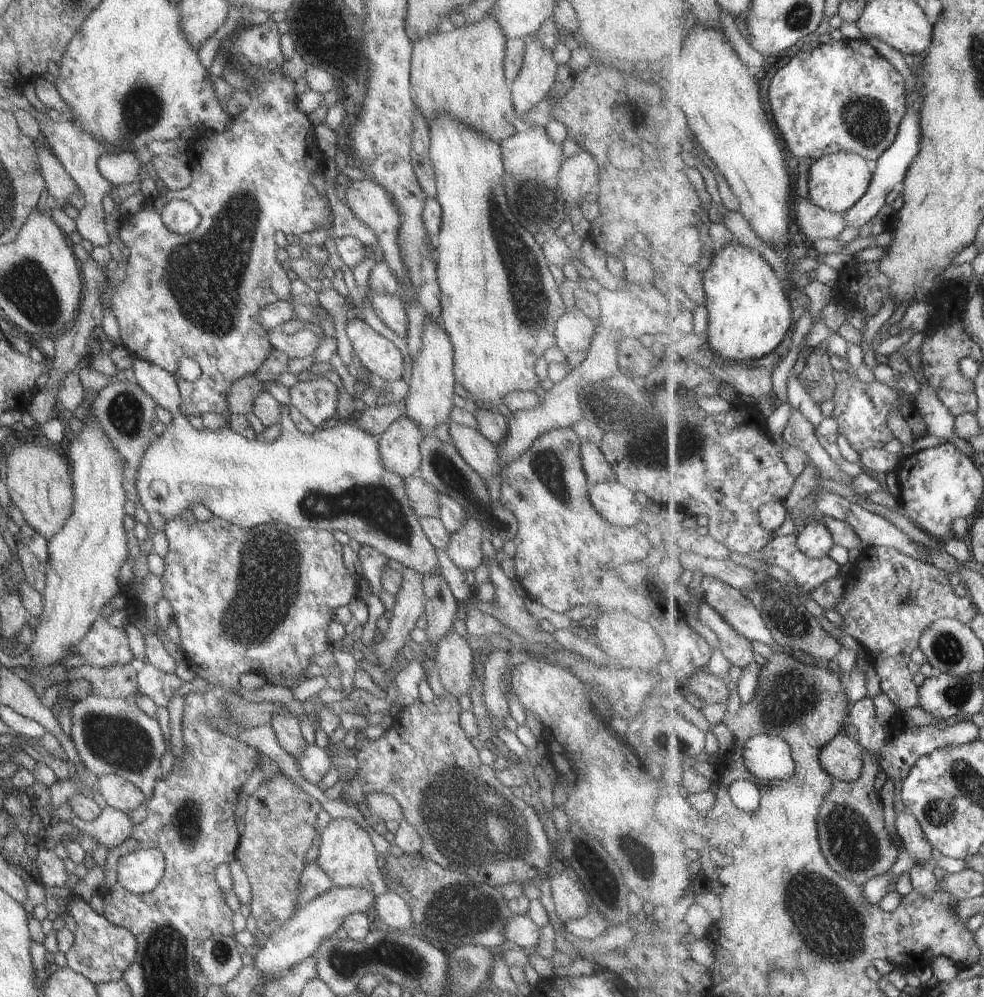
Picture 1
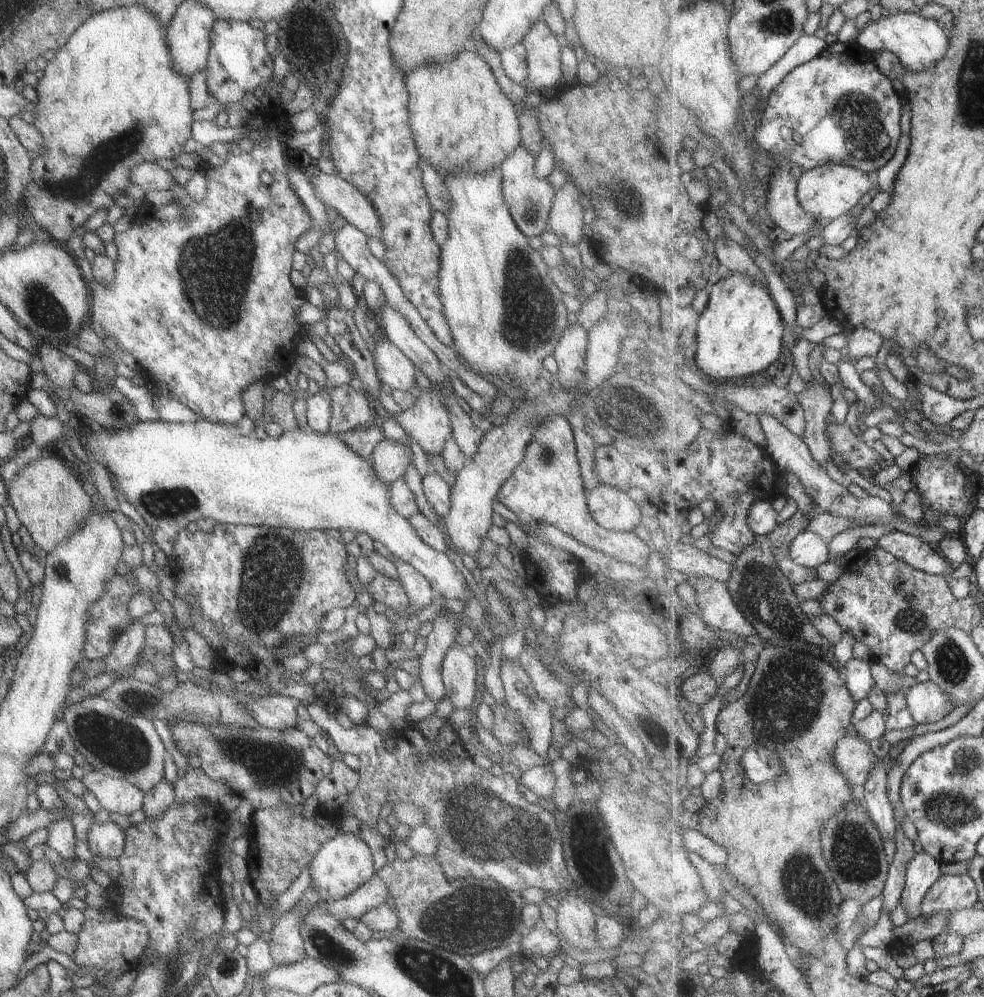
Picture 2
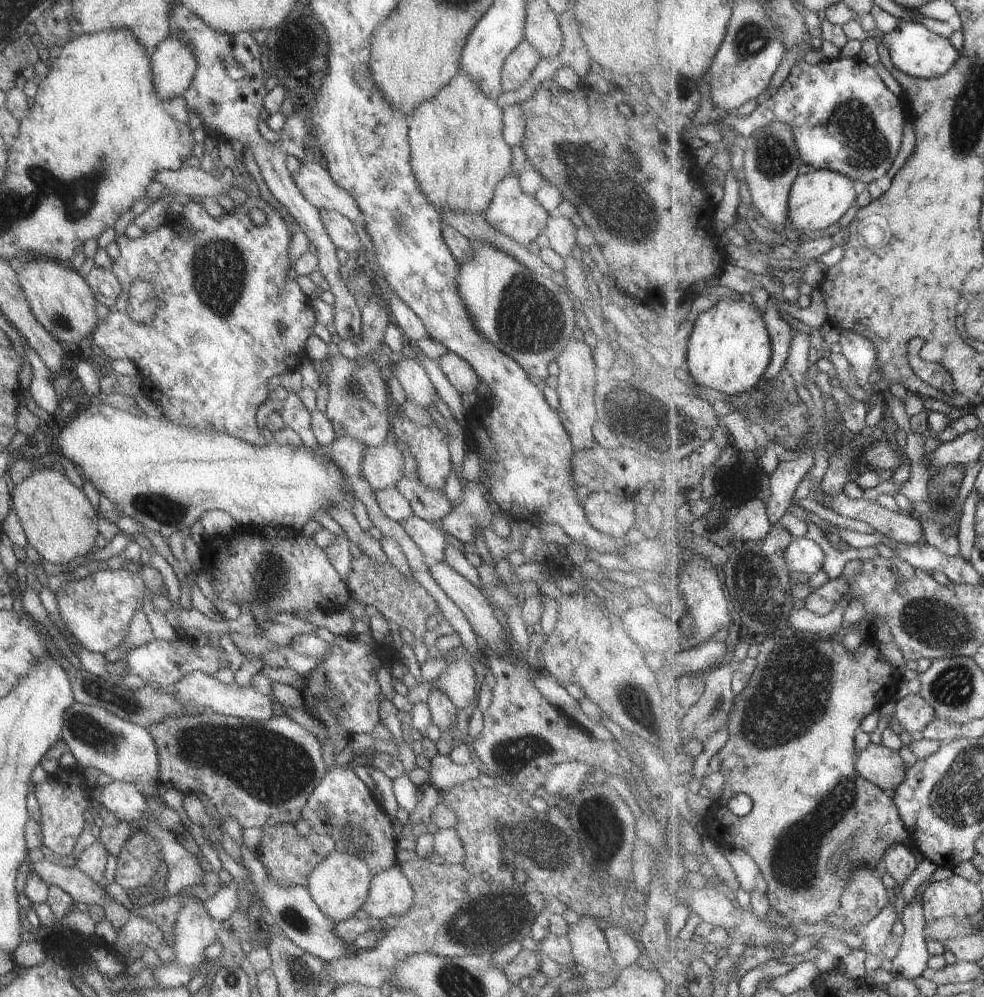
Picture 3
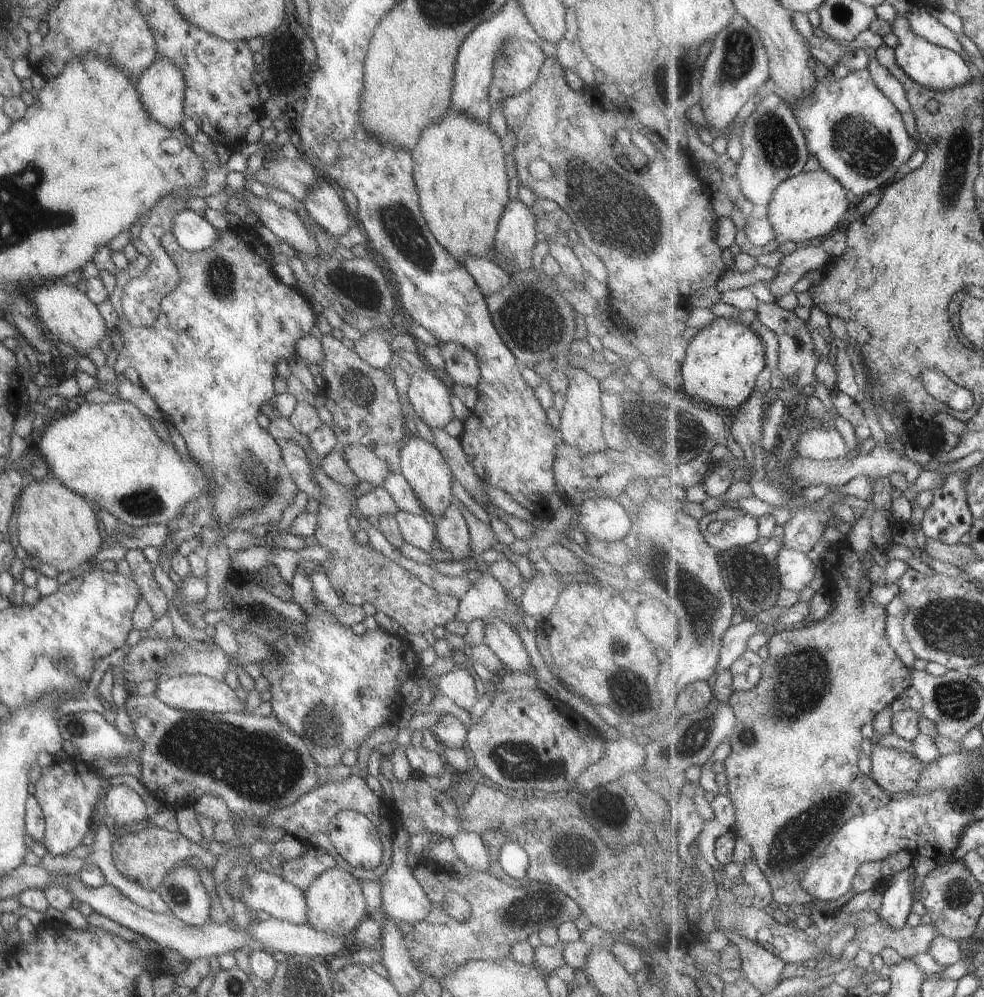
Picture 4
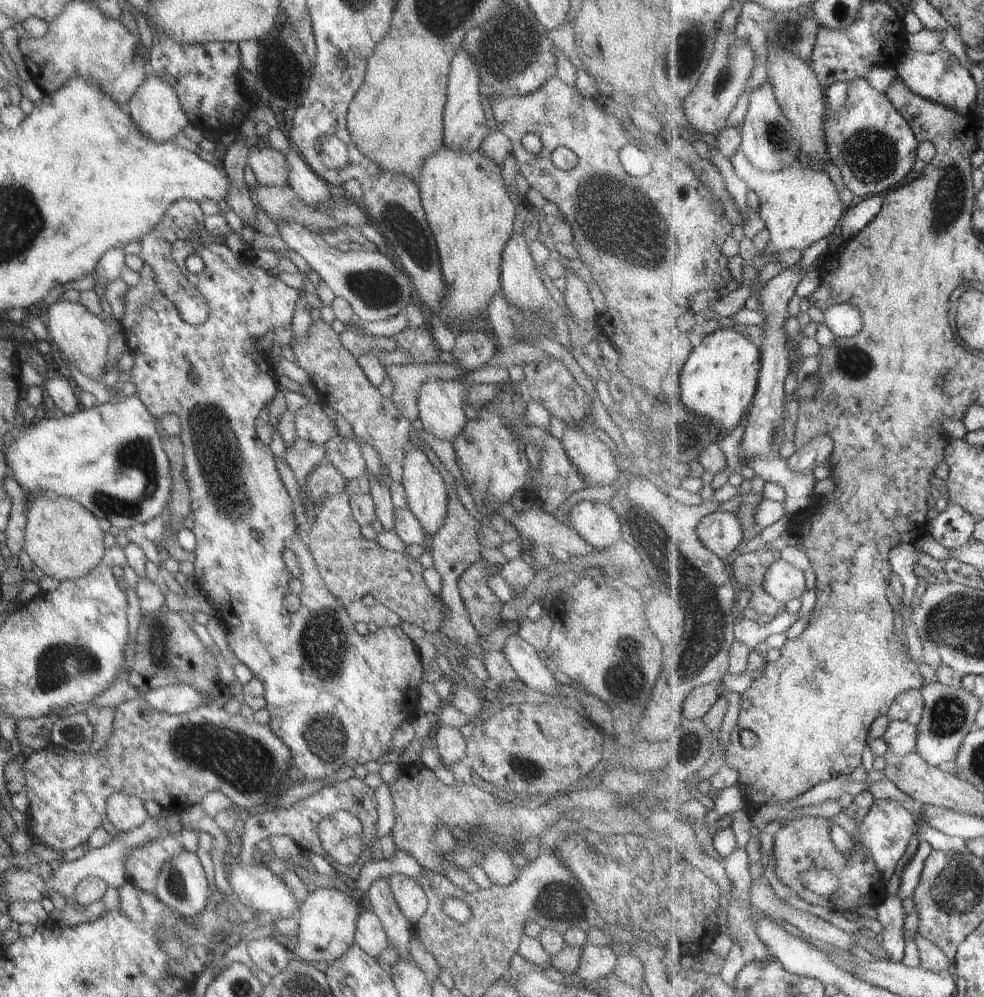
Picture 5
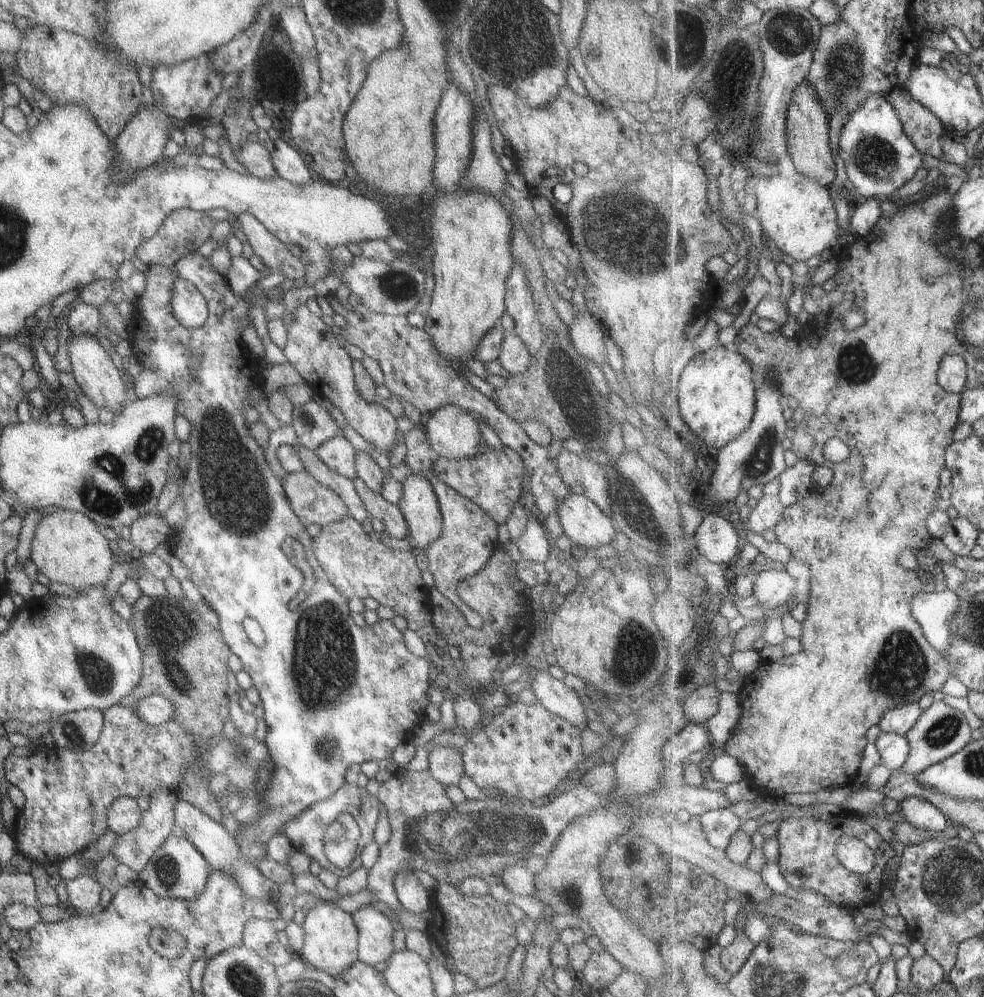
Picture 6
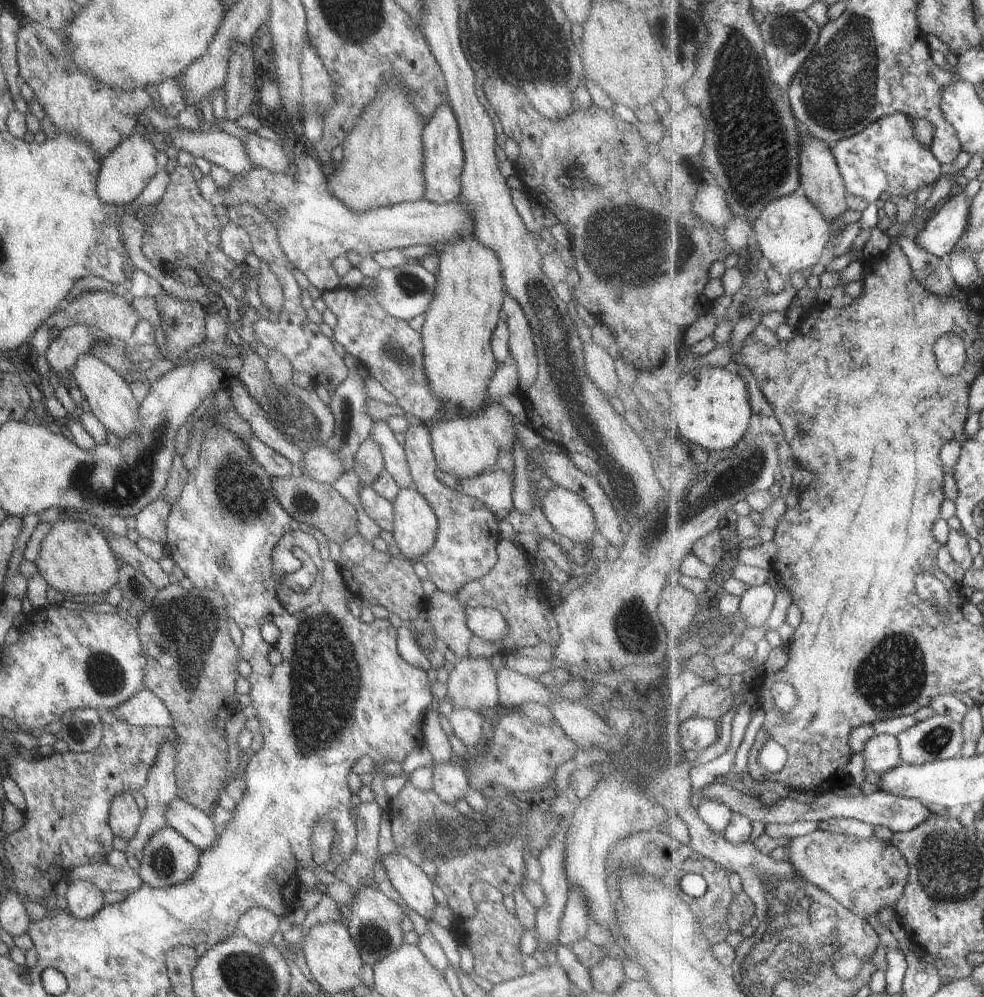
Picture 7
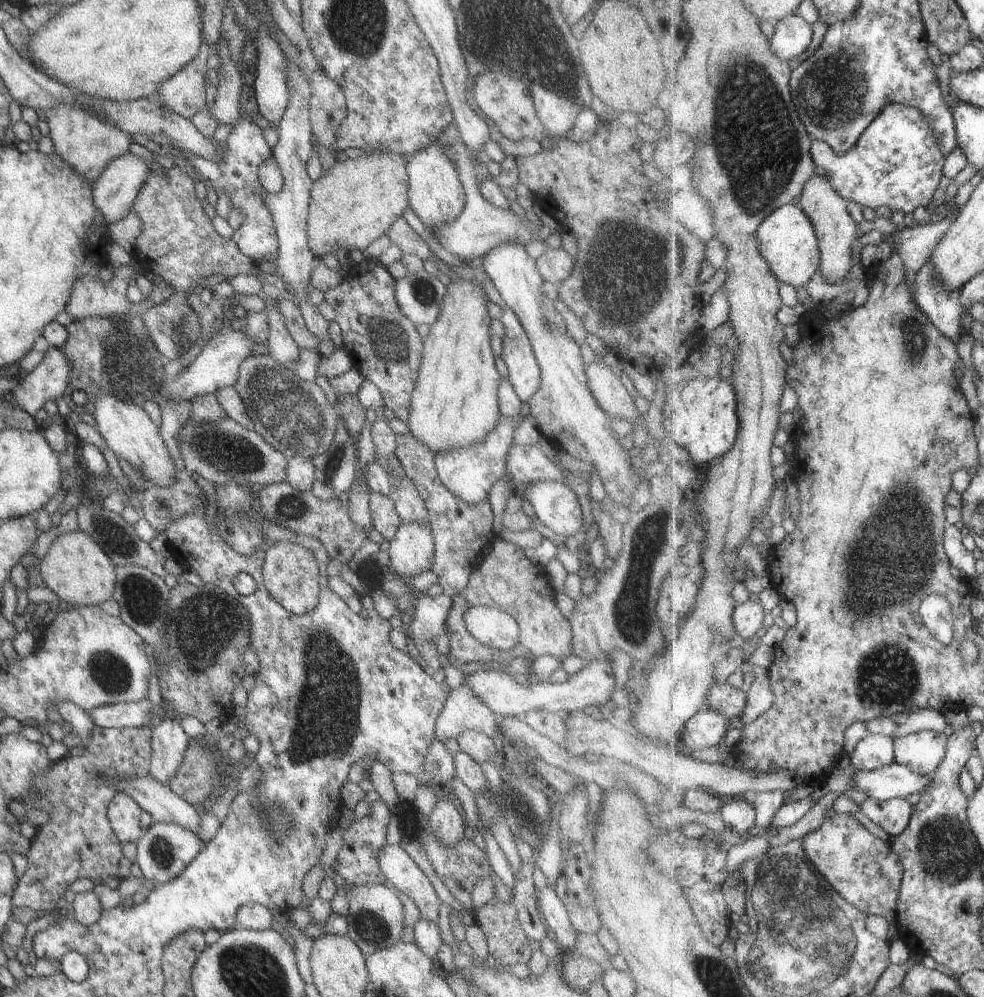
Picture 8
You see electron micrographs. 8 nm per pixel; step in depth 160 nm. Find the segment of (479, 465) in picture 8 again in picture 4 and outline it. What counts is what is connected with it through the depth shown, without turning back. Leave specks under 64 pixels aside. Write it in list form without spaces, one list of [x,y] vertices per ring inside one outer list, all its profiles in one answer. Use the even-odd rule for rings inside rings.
[[[422,365],[408,370],[406,394],[415,416],[429,429],[443,429],[453,418],[449,405],[449,385],[439,381],[433,372],[422,368]]]

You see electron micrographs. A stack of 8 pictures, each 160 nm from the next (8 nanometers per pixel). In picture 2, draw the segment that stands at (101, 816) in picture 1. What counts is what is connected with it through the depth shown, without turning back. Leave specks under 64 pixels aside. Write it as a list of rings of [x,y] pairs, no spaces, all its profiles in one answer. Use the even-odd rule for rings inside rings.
[[[110,820],[93,822],[87,832],[87,846],[91,855],[117,858],[124,847],[124,830]]]

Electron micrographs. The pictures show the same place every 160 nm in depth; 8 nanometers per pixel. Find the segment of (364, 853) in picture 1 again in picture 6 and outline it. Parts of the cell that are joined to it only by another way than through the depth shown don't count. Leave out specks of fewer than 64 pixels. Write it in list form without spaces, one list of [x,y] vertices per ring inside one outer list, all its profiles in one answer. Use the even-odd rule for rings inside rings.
[[[321,900],[307,912],[300,927],[303,938],[299,956],[314,969],[333,978],[357,961],[357,935],[352,916],[335,907],[334,902]]]

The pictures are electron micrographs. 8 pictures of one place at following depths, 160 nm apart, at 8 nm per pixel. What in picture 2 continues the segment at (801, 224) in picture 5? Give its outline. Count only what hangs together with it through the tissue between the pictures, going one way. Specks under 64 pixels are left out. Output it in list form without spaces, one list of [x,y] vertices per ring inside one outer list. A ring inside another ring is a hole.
[[[825,163],[804,171],[799,177],[797,185],[801,206],[821,223],[828,223],[846,215],[851,212],[851,208],[855,208],[859,204],[859,200],[873,186],[878,189],[873,175],[857,167],[847,166],[845,163]]]

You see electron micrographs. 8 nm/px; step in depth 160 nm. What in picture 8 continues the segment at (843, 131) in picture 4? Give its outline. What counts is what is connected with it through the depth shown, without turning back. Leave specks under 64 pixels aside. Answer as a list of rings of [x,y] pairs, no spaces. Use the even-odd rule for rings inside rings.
[[[901,103],[888,104],[848,153],[838,155],[827,141],[820,140],[814,140],[811,152],[816,166],[827,172],[842,197],[874,210],[886,207],[891,212],[902,211],[904,216],[932,204],[947,156],[928,116]]]

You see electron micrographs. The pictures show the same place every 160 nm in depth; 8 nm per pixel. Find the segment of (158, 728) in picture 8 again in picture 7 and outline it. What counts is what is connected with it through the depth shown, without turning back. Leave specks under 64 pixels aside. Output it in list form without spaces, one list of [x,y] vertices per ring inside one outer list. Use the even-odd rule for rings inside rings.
[[[167,741],[161,744],[157,751],[156,760],[152,762],[146,774],[146,781],[142,784],[142,796],[145,799],[145,811],[140,815],[140,821],[133,837],[127,841],[125,846],[126,864],[132,869],[138,867],[141,849],[144,842],[157,830],[166,826],[164,812],[166,804],[176,797],[176,784],[174,781],[174,756],[176,755],[175,741]]]

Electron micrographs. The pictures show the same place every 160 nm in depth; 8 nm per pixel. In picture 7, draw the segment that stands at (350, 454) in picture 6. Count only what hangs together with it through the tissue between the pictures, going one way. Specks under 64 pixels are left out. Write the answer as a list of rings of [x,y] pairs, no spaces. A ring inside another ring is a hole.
[[[318,444],[304,451],[300,460],[300,468],[295,468],[294,473],[303,475],[308,479],[331,484],[339,475],[343,474],[342,464],[324,444]]]

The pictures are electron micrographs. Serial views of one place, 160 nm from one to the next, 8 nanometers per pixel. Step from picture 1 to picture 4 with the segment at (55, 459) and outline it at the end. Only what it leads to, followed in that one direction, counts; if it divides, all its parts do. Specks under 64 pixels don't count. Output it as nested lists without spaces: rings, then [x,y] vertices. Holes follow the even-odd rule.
[[[55,477],[32,481],[22,487],[14,508],[18,545],[37,558],[39,564],[51,565],[59,572],[71,572],[92,561],[106,538],[87,501],[65,488]]]

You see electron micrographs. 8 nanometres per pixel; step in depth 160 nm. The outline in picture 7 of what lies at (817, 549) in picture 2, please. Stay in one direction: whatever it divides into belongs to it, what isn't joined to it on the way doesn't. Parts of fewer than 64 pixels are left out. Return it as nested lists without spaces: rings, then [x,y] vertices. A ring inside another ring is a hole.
[[[769,583],[760,587],[751,587],[743,593],[739,607],[747,626],[761,626],[771,616],[775,598],[777,592],[769,586]]]

